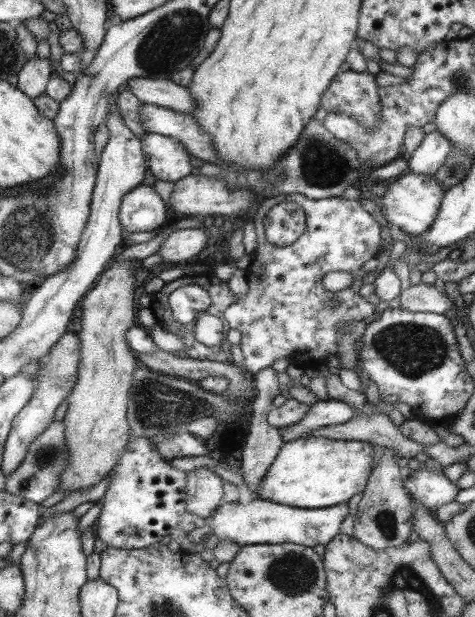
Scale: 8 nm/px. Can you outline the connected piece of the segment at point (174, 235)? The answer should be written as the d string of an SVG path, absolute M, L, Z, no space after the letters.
M199 228L175 230L167 234L156 254L161 258L160 263L171 266L198 255L205 244L207 235L205 231L199 231Z

